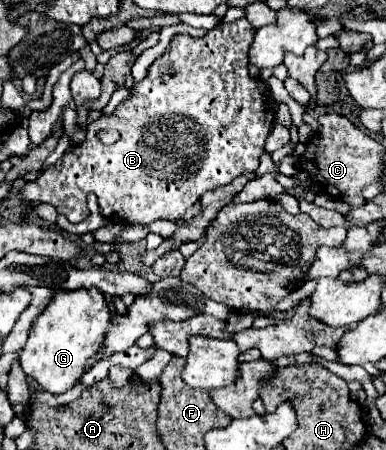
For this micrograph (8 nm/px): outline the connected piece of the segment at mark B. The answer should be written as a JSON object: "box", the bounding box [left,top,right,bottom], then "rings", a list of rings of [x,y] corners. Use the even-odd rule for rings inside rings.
{"box":[20,17,276,223],"rings":[[[246,17],[232,23],[222,23],[210,29],[204,37],[174,35],[166,53],[158,57],[144,81],[134,83],[132,99],[120,103],[112,115],[104,115],[88,125],[86,139],[76,147],[70,147],[64,157],[46,169],[36,181],[28,183],[20,197],[24,201],[52,203],[58,213],[66,215],[72,223],[84,221],[90,211],[86,205],[88,193],[98,197],[100,213],[106,219],[128,223],[152,223],[156,219],[180,219],[202,193],[228,185],[244,171],[256,171],[260,155],[264,153],[264,141],[274,127],[276,101],[272,99],[264,81],[248,75],[248,47],[254,39],[254,27]],[[116,129],[120,139],[114,145],[104,145],[98,139],[98,131]]]}

